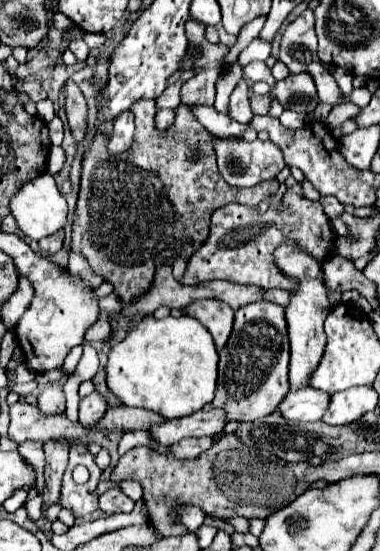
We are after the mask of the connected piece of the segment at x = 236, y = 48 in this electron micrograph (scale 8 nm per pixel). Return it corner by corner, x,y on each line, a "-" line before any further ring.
266,16
258,17
253,21
249,22
241,29
236,43
230,49
228,55
223,61
224,65
228,65
237,61
241,51
243,51
243,49
245,49
249,45
249,43
251,43
251,41
259,35
261,29
264,26
266,18

